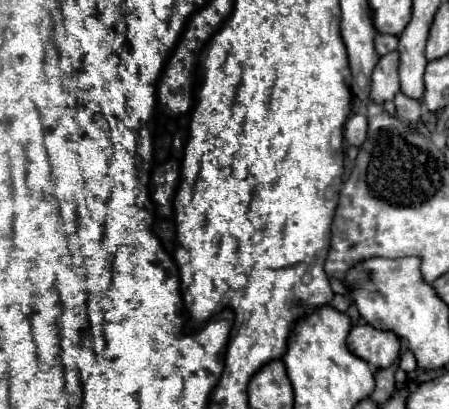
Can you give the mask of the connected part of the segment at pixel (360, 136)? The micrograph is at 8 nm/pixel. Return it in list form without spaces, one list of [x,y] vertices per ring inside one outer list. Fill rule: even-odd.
[[[353,114],[345,124],[345,140],[351,146],[361,146],[367,136],[367,118],[363,114]]]

